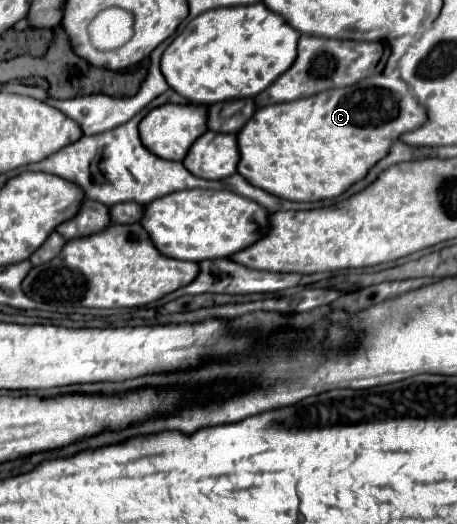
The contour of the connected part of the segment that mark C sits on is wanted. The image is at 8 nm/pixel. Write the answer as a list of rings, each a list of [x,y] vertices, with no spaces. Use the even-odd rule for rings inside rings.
[[[370,76],[348,88],[334,88],[310,98],[294,102],[270,104],[258,108],[254,118],[238,132],[240,162],[238,172],[256,188],[262,188],[282,200],[294,202],[318,202],[340,196],[348,186],[362,180],[368,170],[382,160],[392,142],[400,134],[416,130],[426,122],[424,106],[414,98],[410,86],[400,76]]]

